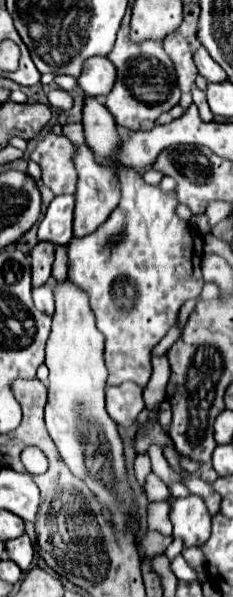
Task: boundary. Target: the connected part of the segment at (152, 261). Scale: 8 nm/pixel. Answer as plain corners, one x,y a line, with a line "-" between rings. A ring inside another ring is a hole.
85,97
83,103
83,133
85,143
93,151
99,165
113,169
121,185
121,201
111,217
91,235
73,239
69,243
69,271
67,277
73,279
81,289
89,293
91,309
97,317
97,327
105,335
105,365
109,369
109,385
121,385
133,381
145,387
151,379
151,351
173,327
181,305
193,297
199,297
203,289
201,259
203,259
203,237
187,221
175,215
177,199
175,193
163,193
157,185
147,185
135,169
119,165
115,155
121,147
121,137
117,133
115,117
109,109
95,97

